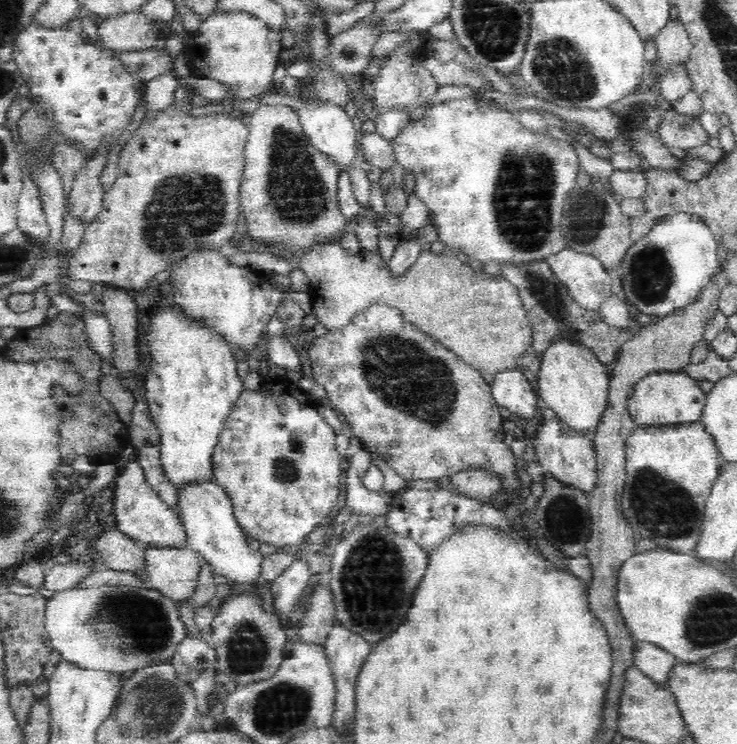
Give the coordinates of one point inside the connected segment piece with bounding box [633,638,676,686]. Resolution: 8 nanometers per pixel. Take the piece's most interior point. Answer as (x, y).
(653, 660)

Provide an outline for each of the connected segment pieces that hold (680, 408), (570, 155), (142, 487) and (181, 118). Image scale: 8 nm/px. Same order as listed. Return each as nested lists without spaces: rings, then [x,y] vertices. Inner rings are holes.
[[[655,370],[636,380],[628,396],[627,410],[636,425],[676,424],[700,419],[706,396],[695,380],[682,371]]]
[[[473,93],[472,96],[450,98],[450,100],[444,100],[444,102],[430,106],[430,109],[424,112],[423,119],[408,124],[398,135],[390,138],[389,141],[390,145],[392,145],[395,158],[402,164],[405,173],[410,173],[415,177],[416,190],[420,188],[420,183],[422,183],[422,176],[420,174],[428,174],[428,176],[434,174],[436,176],[436,178],[432,176],[430,182],[438,182],[438,184],[428,186],[428,190],[432,190],[432,188],[436,190],[436,198],[422,198],[422,200],[429,208],[431,223],[438,226],[438,234],[440,234],[441,240],[447,246],[451,247],[452,250],[461,248],[465,254],[475,257],[482,263],[486,263],[490,260],[502,262],[502,260],[524,261],[536,260],[538,258],[546,259],[548,256],[560,252],[560,250],[566,247],[564,236],[560,233],[562,202],[566,198],[566,192],[570,192],[570,188],[576,183],[576,176],[580,169],[579,154],[566,138],[560,135],[552,137],[548,132],[532,132],[532,130],[527,130],[520,124],[515,112],[510,112],[507,108],[503,107],[503,104],[499,104],[499,102],[492,104],[489,100],[484,100],[483,95]]]
[[[139,464],[130,466],[116,479],[115,518],[117,528],[130,538],[142,540],[154,549],[182,549],[186,546],[187,532],[176,507],[166,504],[159,494],[152,490]]]
[[[174,104],[164,105],[163,108],[146,107],[144,120],[138,126],[136,132],[132,133],[130,139],[119,153],[118,168],[115,183],[105,192],[104,204],[101,215],[89,227],[86,227],[80,244],[74,249],[69,260],[66,274],[70,280],[86,280],[90,284],[101,284],[106,287],[118,289],[131,289],[140,291],[144,286],[152,284],[154,275],[160,271],[170,268],[172,260],[179,260],[179,257],[191,245],[202,244],[219,247],[222,243],[230,242],[236,230],[236,221],[240,214],[240,172],[242,172],[242,150],[247,138],[247,126],[242,124],[240,118],[229,118],[222,111],[206,116],[192,116],[184,108],[177,108]]]

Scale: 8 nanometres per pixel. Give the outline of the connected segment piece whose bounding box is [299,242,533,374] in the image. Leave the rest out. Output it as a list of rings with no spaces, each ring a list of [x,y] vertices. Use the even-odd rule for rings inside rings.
[[[322,242],[304,249],[300,258],[301,268],[310,279],[312,308],[317,321],[326,329],[336,329],[349,324],[352,314],[368,304],[383,302],[399,308],[403,315],[422,331],[438,338],[442,344],[480,373],[496,373],[508,366],[515,367],[517,359],[528,352],[533,345],[533,333],[529,326],[527,310],[524,308],[519,290],[505,277],[495,278],[486,272],[476,272],[469,263],[461,262],[457,256],[443,253],[422,252],[414,264],[402,272],[394,272],[392,264],[382,258],[378,245],[361,248],[355,255],[348,255],[339,243]]]

